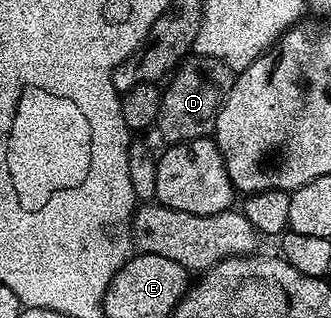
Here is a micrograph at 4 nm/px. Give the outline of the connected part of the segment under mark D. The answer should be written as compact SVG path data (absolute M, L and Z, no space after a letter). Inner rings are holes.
M191 55L174 69L164 91L161 93L156 131L166 139L167 145L185 140L200 140L209 137L214 130L220 107L220 93L230 91L231 69L211 56ZM218 88L220 90L218 96Z

